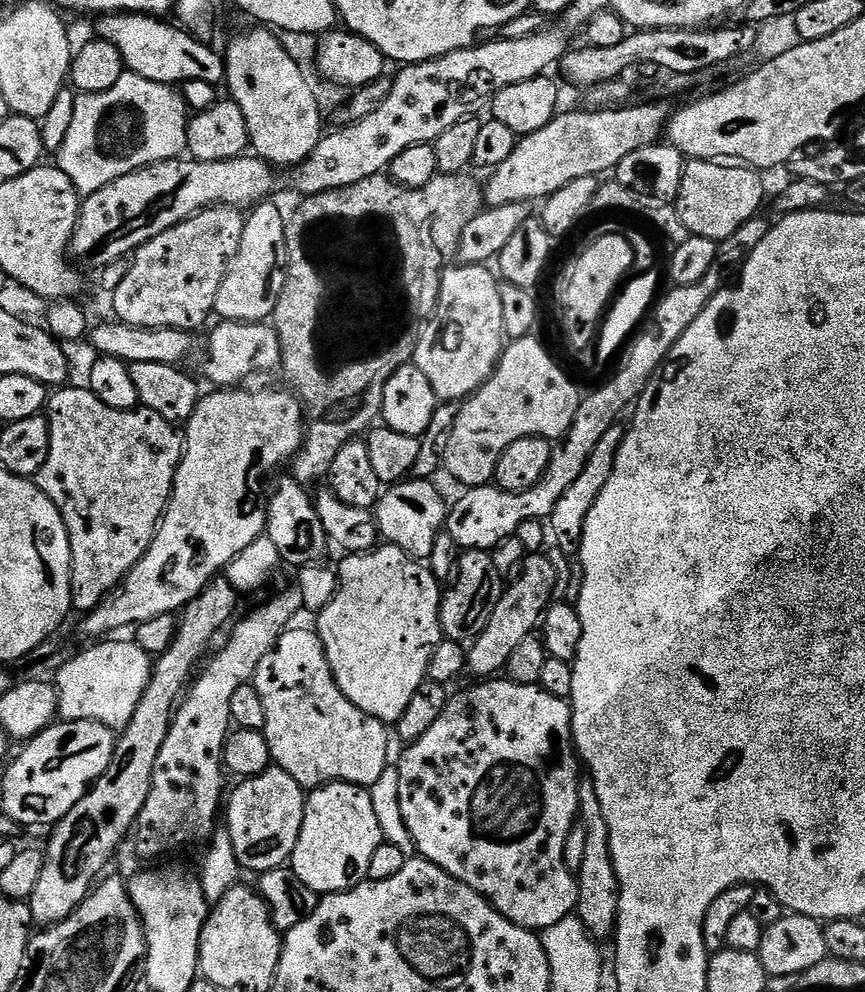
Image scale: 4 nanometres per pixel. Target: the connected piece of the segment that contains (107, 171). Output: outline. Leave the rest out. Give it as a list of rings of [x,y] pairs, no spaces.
[[[127,70],[102,94],[76,96],[74,118],[58,153],[58,166],[81,197],[139,168],[185,155],[190,109],[173,85],[150,82]]]

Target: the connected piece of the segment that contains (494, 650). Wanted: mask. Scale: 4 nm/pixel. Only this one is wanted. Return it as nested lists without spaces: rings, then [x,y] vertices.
[[[544,554],[525,555],[518,575],[505,587],[498,606],[494,606],[486,630],[471,641],[466,652],[467,671],[472,671],[476,678],[492,678],[499,673],[496,672],[499,668],[500,671],[507,669],[510,654],[522,643],[522,638],[537,631],[544,611],[553,603],[555,585],[556,564],[548,561]]]

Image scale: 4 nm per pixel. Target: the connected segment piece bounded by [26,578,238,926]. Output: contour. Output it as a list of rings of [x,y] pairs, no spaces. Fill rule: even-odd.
[[[217,578],[179,613],[174,638],[167,650],[155,657],[149,685],[138,702],[138,708],[134,710],[134,718],[130,718],[130,722],[116,737],[110,766],[106,766],[106,770],[77,802],[74,810],[67,812],[51,829],[48,848],[43,849],[42,874],[38,874],[34,894],[26,902],[32,911],[33,925],[51,926],[70,918],[70,914],[78,910],[78,906],[92,891],[104,864],[111,862],[112,855],[119,850],[120,843],[127,836],[129,839],[142,806],[146,806],[154,778],[154,762],[158,762],[162,742],[166,742],[168,728],[172,725],[172,713],[208,643],[220,631],[223,633],[237,615],[236,599],[238,593],[232,583],[228,579]]]

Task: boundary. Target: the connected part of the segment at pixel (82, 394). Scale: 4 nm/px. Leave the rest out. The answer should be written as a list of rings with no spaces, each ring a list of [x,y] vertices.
[[[87,386],[68,387],[57,387],[49,395],[46,415],[48,417],[48,429],[50,430],[50,454],[46,454],[46,462],[40,473],[35,476],[34,483],[47,494],[50,502],[54,502],[54,506],[62,514],[72,551],[72,606],[77,613],[80,611],[80,614],[87,614],[92,609],[97,608],[110,592],[120,587],[126,573],[137,564],[142,558],[142,554],[146,554],[146,550],[156,533],[156,527],[160,525],[160,519],[164,516],[168,499],[172,497],[172,483],[176,477],[180,460],[184,456],[184,438],[178,431],[177,425],[172,424],[166,418],[162,418],[162,414],[154,414],[154,410],[143,406],[134,407],[129,412],[114,410],[110,406],[106,406],[106,402],[98,402],[96,395]]]

